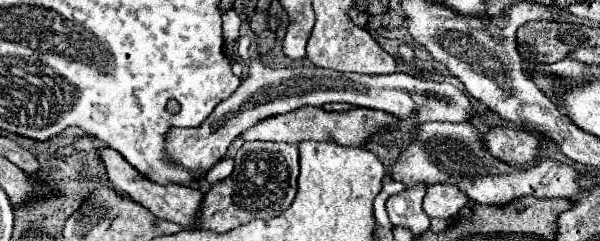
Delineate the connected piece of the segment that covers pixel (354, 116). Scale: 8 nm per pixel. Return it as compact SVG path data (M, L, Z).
M305 107L295 109L291 113L285 113L281 117L269 117L261 123L257 123L253 129L247 129L241 133L243 141L285 141L285 143L301 143L301 141L335 141L339 145L353 145L361 147L377 129L397 125L397 119L385 111L373 111L373 109L349 109L341 113L327 113L321 107Z

